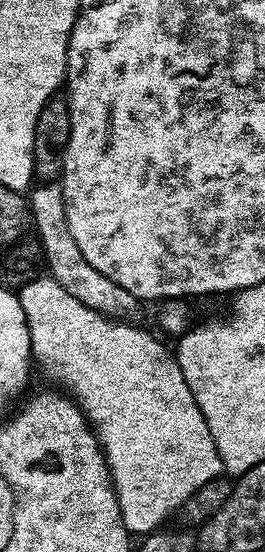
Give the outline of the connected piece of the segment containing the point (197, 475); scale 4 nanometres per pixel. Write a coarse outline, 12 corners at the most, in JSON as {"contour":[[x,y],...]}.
{"contour":[[39,279],[34,357],[86,414],[132,535],[223,476],[152,334]]}

